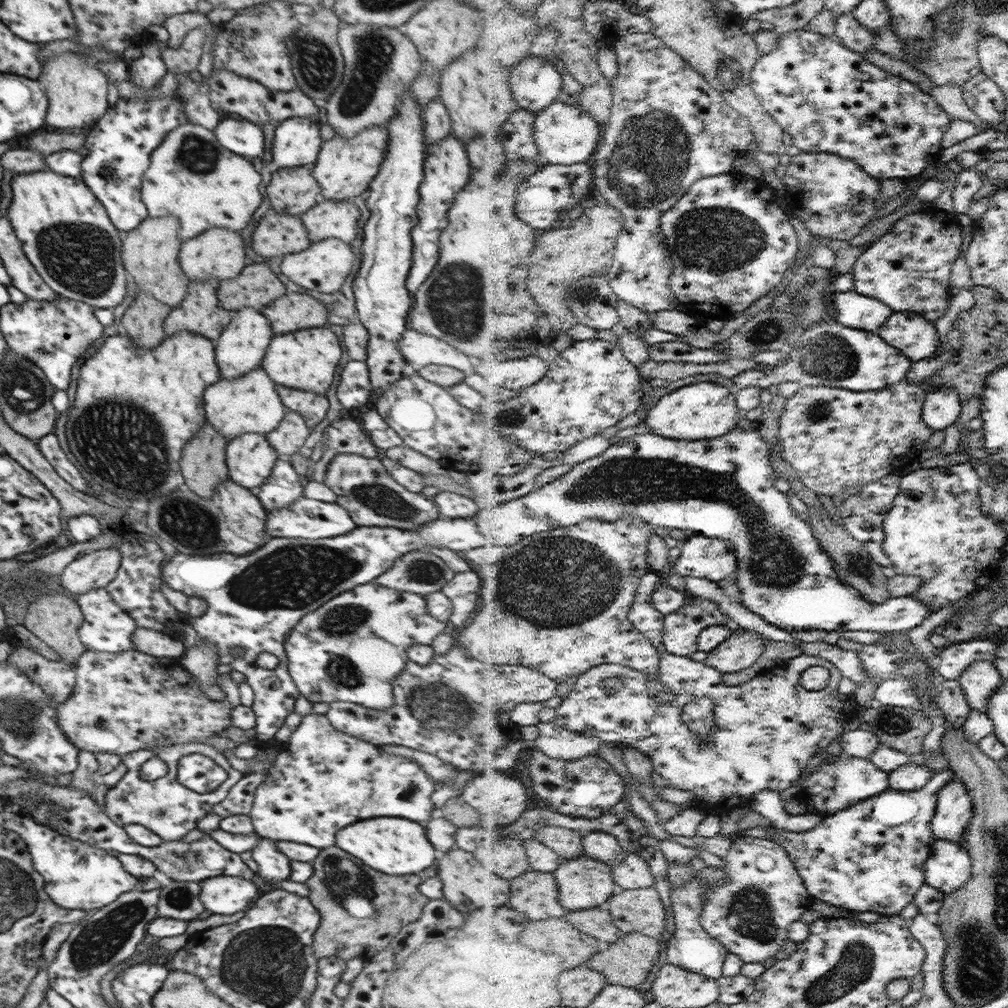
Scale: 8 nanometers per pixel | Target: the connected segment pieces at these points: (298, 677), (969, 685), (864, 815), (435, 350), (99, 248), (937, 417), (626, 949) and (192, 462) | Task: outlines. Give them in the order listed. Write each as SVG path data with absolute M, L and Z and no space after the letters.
M362 584L305 614L288 635L285 644L288 672L299 693L314 702L356 703L366 708L383 711L394 705L392 681L402 673L408 662L407 650L412 645L430 645L440 633L448 631L447 623L428 614L425 598L413 592L397 591L382 585Z
M978 660L960 675L960 684L967 695L972 710L985 712L994 691L1000 687L1002 675L992 661Z
M946 768L934 774L928 786L920 790L901 791L890 788L873 799L863 800L854 807L827 815L825 822L814 830L788 831L774 824L768 826L768 830L774 830L773 842L782 844L790 852L814 898L855 914L874 912L880 916L900 915L916 900L916 895L927 882L928 859L931 858L936 839L933 821L938 810L939 792L954 778L955 773Z
M410 328L402 332L398 348L417 371L426 365L448 365L470 375L478 366L476 360L443 340Z
M38 171L31 173L14 174L11 180L12 189L12 202L7 208L6 216L10 220L11 228L14 230L15 236L22 243L22 249L24 249L24 255L28 258L28 261L32 263L32 266L38 271L38 274L44 279L44 282L62 297L72 299L74 301L83 302L89 304L94 309L108 308L114 309L116 306L120 306L124 298L126 298L126 282L129 279L129 275L126 269L123 268L123 262L121 259L122 254L122 237L123 235L113 226L112 221L106 212L104 205L93 195L93 192L88 188L88 185L82 178L62 176L54 171Z
M940 385L928 392L927 406L924 407L928 427L936 431L944 431L956 423L960 417L959 392L952 385Z
M644 932L627 933L604 952L599 952L589 960L589 965L598 972L602 972L611 984L624 984L638 989L650 977L652 968L660 958L660 942Z
M206 423L198 432L196 438L192 438L184 446L184 454L180 460L182 468L181 476L185 479L185 485L190 488L199 498L209 500L215 494L216 486L229 480L229 471L226 465L225 446L228 440L224 439L221 434L213 430L212 424Z

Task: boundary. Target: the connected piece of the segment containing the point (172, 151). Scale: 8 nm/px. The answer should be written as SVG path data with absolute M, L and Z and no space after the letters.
M184 123L168 131L162 143L150 153L150 165L142 178L141 199L150 218L176 216L180 220L180 240L187 241L214 228L236 233L246 228L262 202L260 182L262 182L260 171L252 166L249 159L226 150L218 142L214 130L208 130L198 124Z

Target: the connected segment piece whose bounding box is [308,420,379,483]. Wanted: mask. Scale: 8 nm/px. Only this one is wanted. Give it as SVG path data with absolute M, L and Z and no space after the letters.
M339 420L328 425L325 431L328 448L324 455L313 465L308 479L323 483L330 462L340 454L354 454L365 458L377 458L375 445L360 423L354 420Z

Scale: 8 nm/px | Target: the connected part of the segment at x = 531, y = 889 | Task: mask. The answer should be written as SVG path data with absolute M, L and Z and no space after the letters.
M534 868L512 881L511 906L528 916L530 921L566 917L559 880L555 873Z

